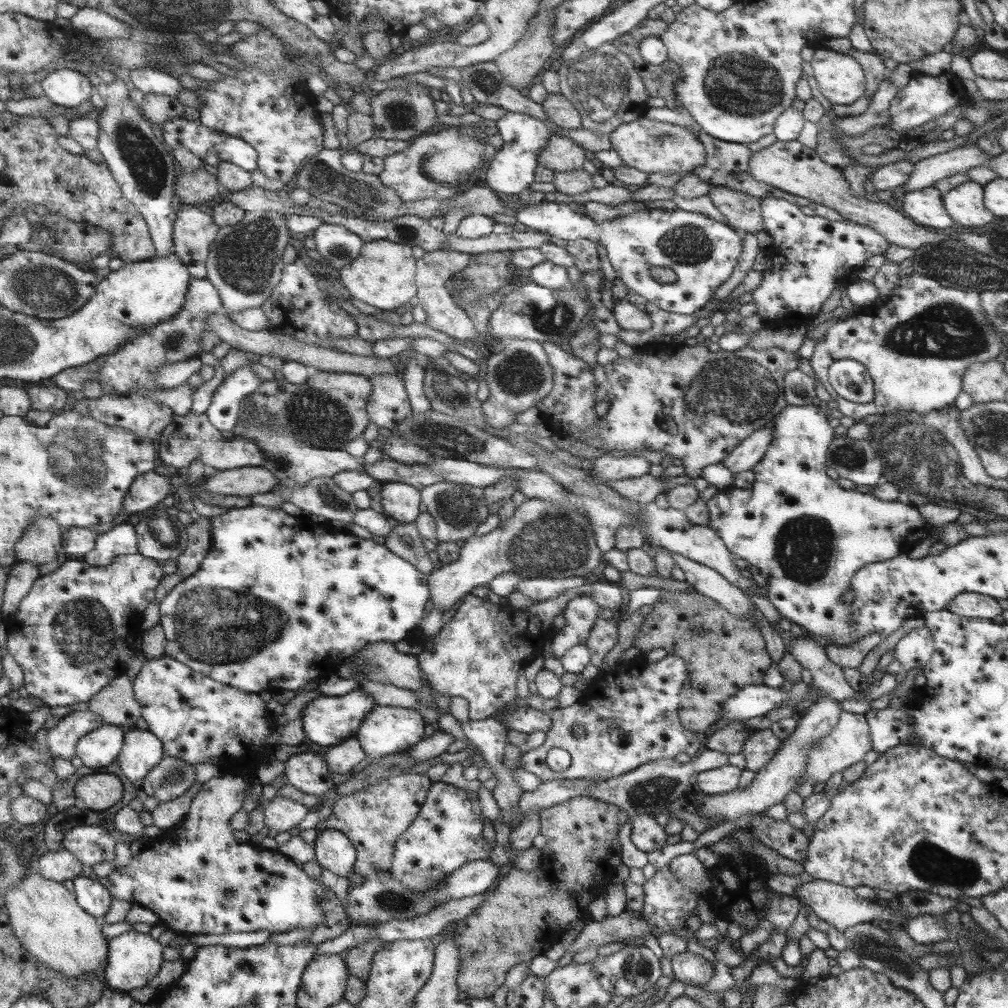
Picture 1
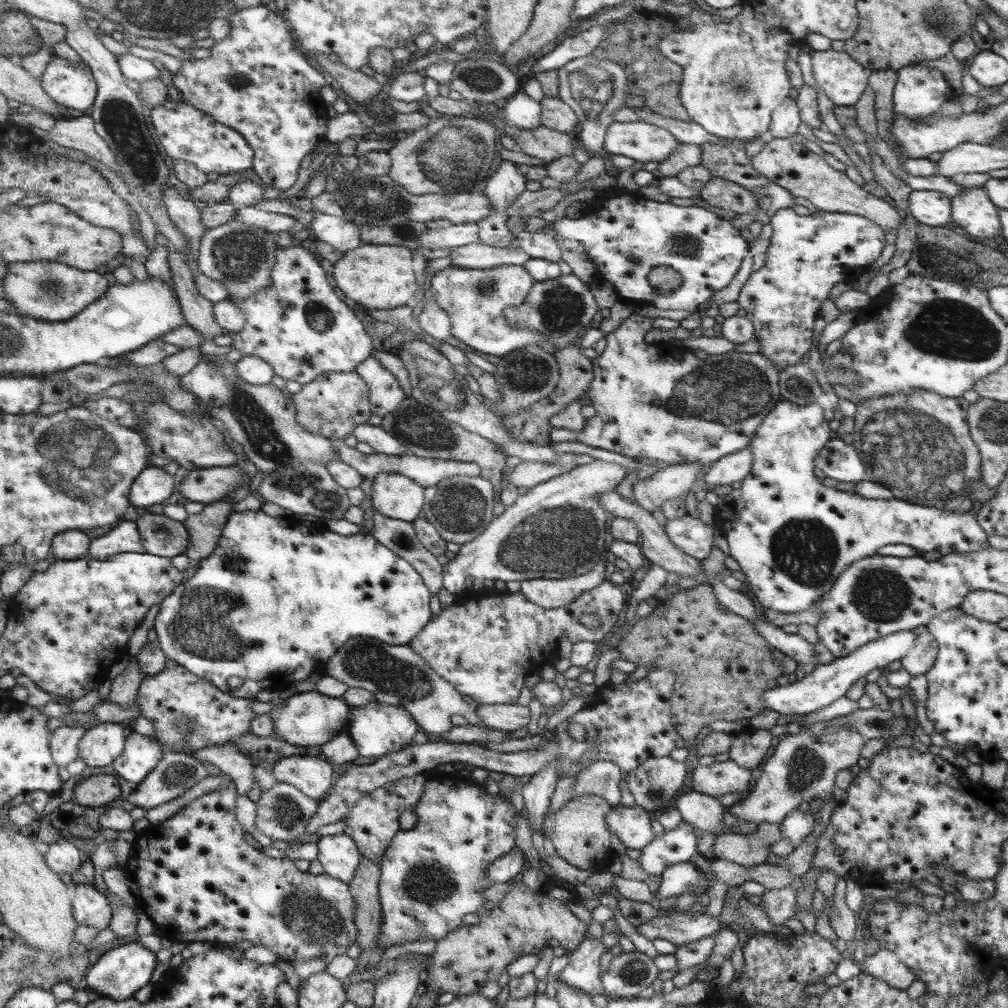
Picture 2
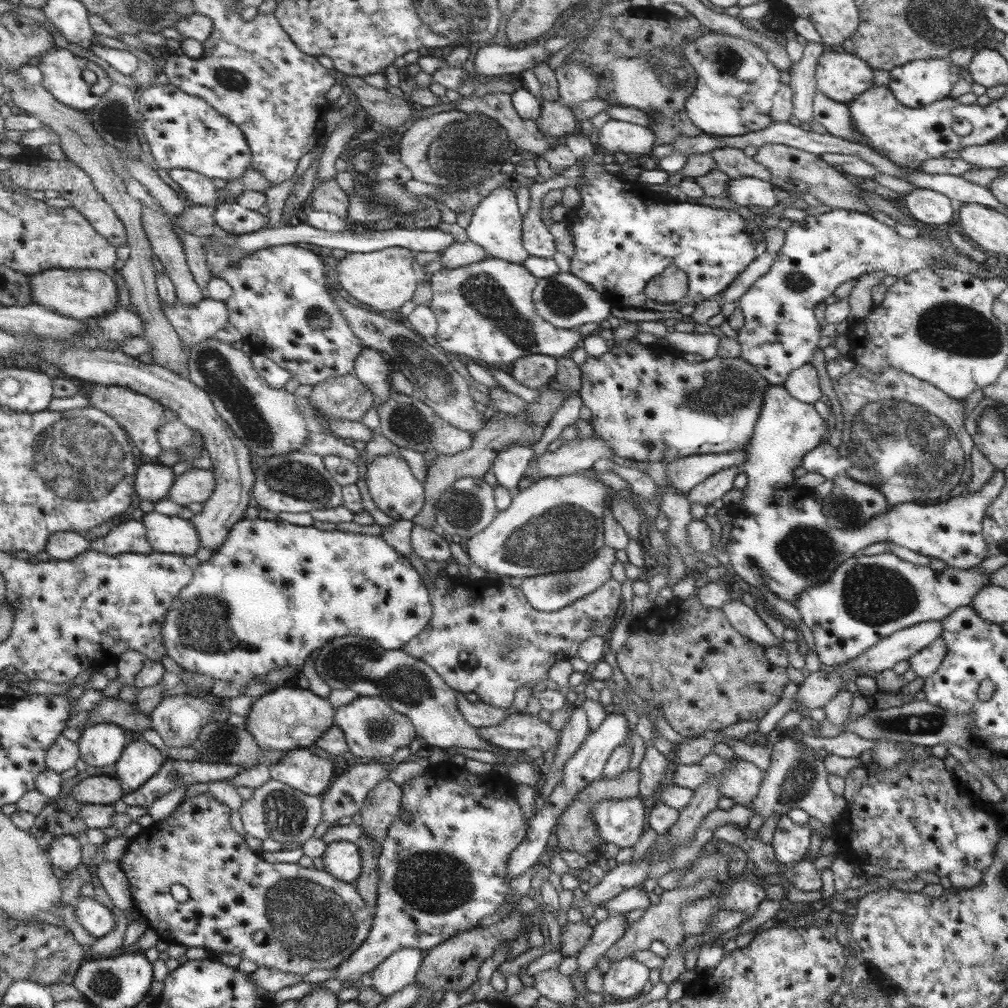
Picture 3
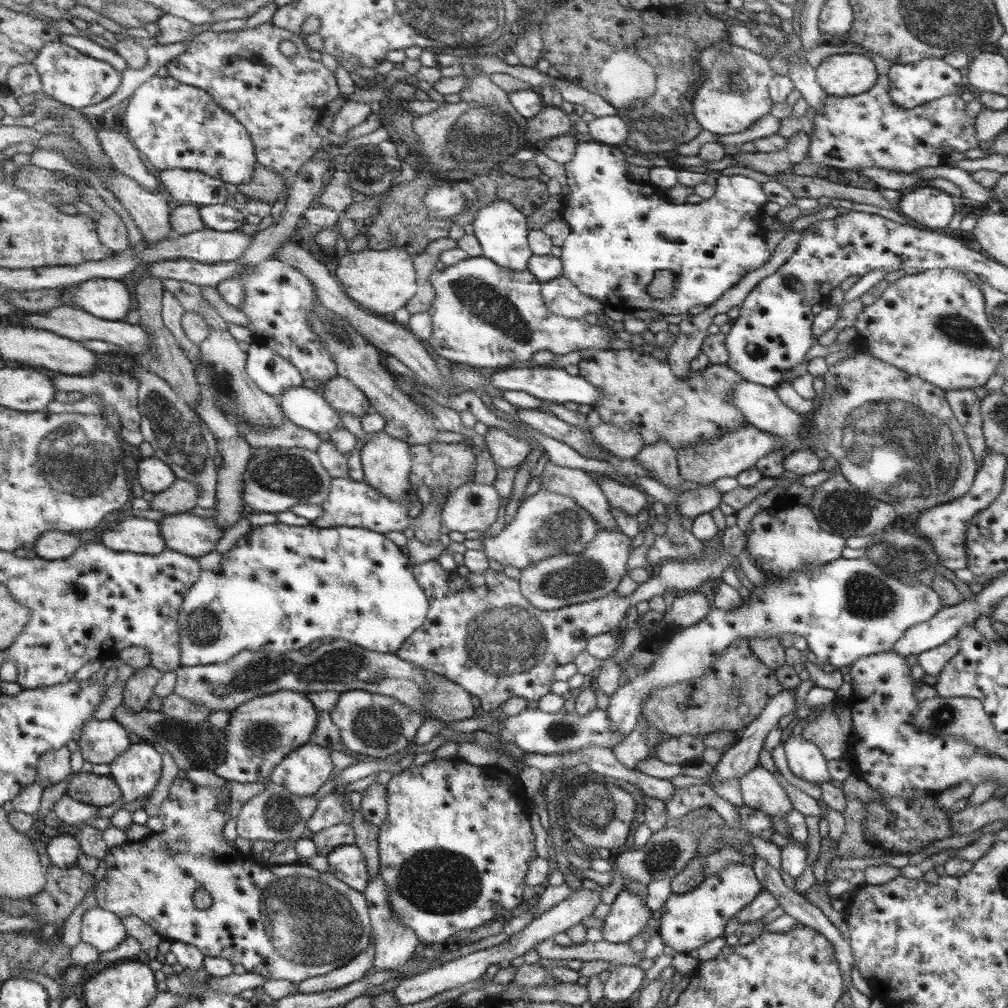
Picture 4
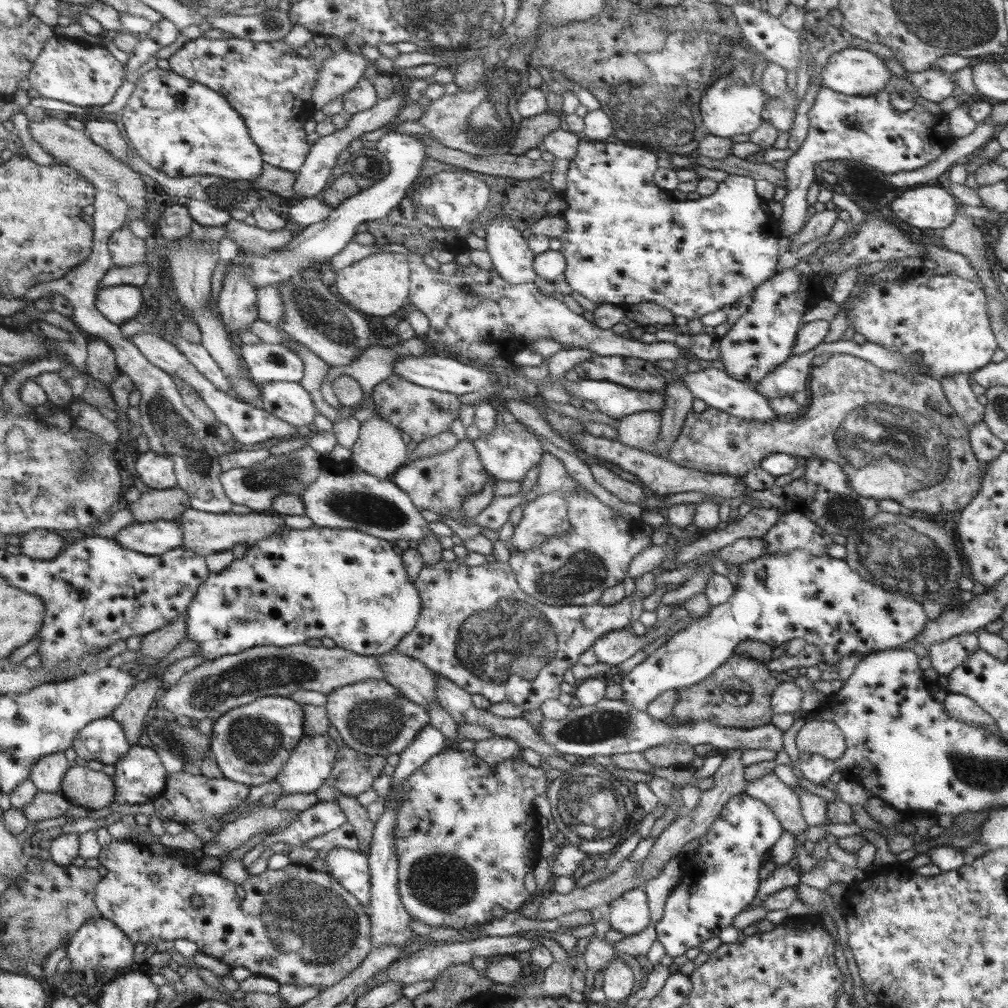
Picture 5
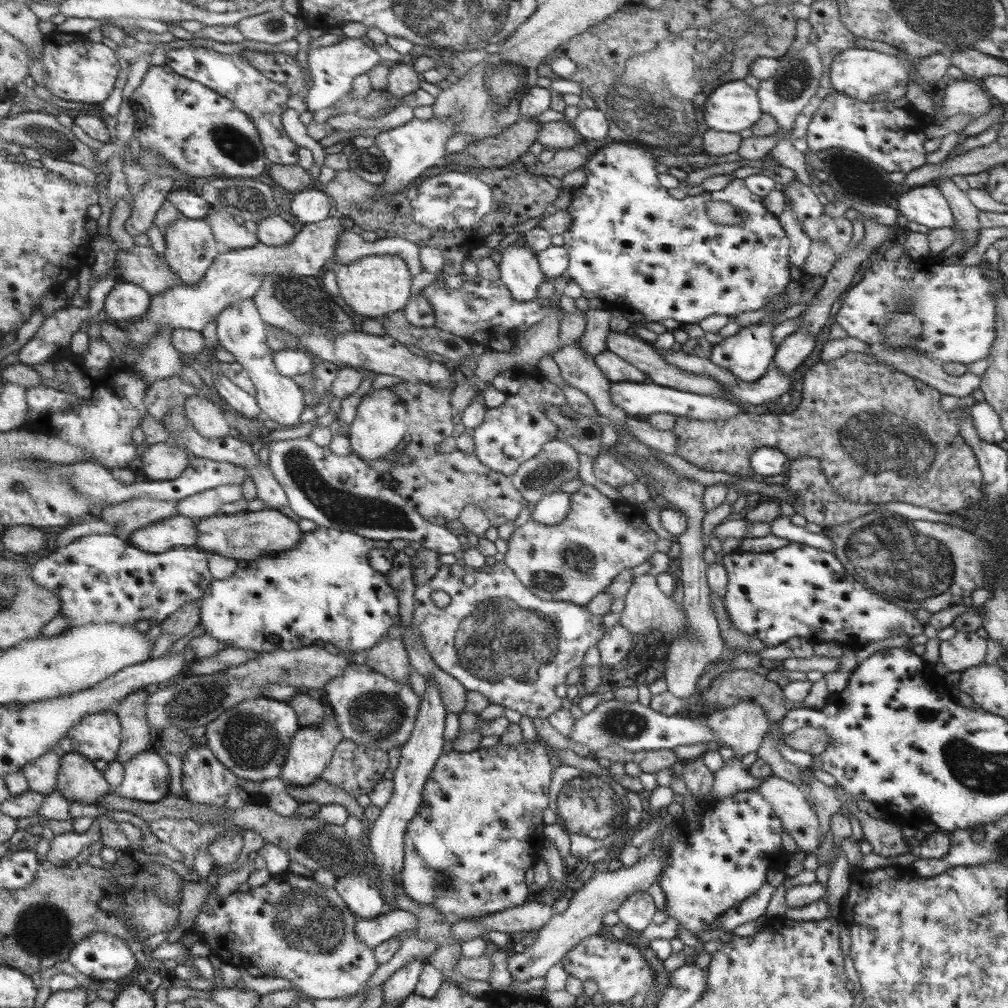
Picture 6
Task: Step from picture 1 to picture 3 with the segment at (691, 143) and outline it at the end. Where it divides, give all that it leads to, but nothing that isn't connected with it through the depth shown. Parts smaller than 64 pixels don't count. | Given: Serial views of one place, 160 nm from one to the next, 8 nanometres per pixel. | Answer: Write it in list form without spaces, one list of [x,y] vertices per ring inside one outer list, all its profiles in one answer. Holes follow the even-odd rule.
[[[610,119],[597,131],[597,147],[618,154],[619,157],[650,155],[657,144],[654,131],[636,123]]]

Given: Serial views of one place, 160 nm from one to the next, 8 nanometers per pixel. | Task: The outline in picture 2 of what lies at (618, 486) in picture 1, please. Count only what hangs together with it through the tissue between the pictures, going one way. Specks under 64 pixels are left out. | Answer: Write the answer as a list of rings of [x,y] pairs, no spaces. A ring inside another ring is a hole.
[[[686,463],[670,465],[658,470],[650,478],[638,480],[634,484],[634,498],[638,506],[652,513],[665,502],[688,497],[690,489],[695,489],[696,476],[701,477],[708,466],[702,463]]]

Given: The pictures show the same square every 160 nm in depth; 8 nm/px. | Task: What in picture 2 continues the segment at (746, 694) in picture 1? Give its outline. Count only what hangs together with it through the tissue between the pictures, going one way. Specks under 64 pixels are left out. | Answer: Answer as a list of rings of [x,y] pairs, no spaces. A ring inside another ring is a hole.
[[[903,631],[867,642],[866,645],[859,646],[854,653],[847,654],[846,657],[834,659],[823,665],[816,664],[814,670],[800,681],[767,690],[763,699],[767,703],[768,709],[780,714],[812,714],[845,696],[857,680],[865,678],[872,670],[885,671],[885,668],[888,668],[892,662],[901,661],[913,647],[916,637],[917,635],[913,631]]]

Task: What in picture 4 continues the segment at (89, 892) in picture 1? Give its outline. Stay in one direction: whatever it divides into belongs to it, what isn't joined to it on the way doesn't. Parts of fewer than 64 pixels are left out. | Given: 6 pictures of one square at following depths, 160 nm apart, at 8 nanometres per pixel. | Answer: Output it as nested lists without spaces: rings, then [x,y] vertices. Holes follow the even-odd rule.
[[[90,907],[83,916],[82,940],[96,946],[100,953],[116,950],[129,936],[128,925],[118,914],[104,907]]]

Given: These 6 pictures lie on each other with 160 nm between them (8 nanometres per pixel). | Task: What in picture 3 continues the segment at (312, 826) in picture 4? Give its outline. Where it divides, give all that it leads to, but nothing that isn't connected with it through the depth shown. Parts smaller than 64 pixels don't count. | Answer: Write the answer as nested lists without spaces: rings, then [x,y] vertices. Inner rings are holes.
[[[356,763],[342,775],[338,776],[336,782],[332,783],[331,789],[323,794],[323,816],[321,819],[322,828],[333,826],[337,821],[345,816],[352,816],[360,813],[364,806],[369,792],[380,781],[388,779],[389,772],[386,771],[384,763]]]

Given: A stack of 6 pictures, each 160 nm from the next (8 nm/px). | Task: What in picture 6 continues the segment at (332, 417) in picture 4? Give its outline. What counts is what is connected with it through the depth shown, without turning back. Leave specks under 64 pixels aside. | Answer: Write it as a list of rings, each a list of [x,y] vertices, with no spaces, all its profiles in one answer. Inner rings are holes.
[[[249,298],[231,306],[220,315],[218,324],[221,346],[236,357],[254,380],[258,391],[255,398],[262,415],[275,427],[298,425],[300,414],[306,410],[304,392],[291,378],[282,376],[276,370],[274,354],[267,344],[267,323],[263,321],[254,299]]]

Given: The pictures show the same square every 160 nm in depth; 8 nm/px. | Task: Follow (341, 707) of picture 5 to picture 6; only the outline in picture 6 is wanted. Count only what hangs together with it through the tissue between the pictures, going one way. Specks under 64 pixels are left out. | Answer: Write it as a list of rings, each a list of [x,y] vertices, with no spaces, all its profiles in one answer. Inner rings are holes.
[[[350,663],[342,674],[327,682],[325,696],[345,739],[370,748],[390,750],[406,744],[414,732],[421,697],[409,683],[399,683],[369,666]]]

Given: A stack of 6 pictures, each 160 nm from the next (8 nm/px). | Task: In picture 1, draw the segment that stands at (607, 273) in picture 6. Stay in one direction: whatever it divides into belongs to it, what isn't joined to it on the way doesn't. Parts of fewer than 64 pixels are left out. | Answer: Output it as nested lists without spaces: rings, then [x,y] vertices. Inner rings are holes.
[[[543,199],[537,205],[524,205],[521,209],[516,210],[516,214],[518,222],[524,224],[528,229],[550,234],[552,237],[567,241],[585,238],[596,245],[604,246],[604,250],[608,252],[610,264],[616,271],[617,278],[629,288],[630,292],[637,292],[642,298],[646,298],[651,308],[665,310],[666,312],[694,315],[702,309],[711,300],[713,292],[732,276],[742,254],[742,238],[732,228],[728,228],[726,224],[722,224],[722,222],[716,221],[708,215],[682,209],[636,210],[605,220],[602,223],[596,223],[588,214],[578,214],[573,211],[567,203],[555,201],[544,203]],[[652,267],[670,267],[677,274],[676,282],[672,284],[656,282],[650,272]]]

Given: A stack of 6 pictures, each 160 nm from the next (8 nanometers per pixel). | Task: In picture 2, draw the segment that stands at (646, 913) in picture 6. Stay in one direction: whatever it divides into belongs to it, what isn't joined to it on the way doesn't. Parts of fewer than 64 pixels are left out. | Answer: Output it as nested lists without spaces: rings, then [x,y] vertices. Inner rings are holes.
[[[584,939],[570,956],[570,963],[562,970],[558,980],[590,996],[602,994],[604,989],[600,976],[600,958],[607,951],[600,939]]]

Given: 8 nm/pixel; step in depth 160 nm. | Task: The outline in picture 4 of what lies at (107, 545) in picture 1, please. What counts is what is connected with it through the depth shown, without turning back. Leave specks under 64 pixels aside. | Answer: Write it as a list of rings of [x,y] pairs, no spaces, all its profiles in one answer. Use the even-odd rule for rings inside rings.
[[[130,516],[118,524],[118,530],[108,532],[104,542],[117,551],[158,555],[169,549],[161,521]]]

